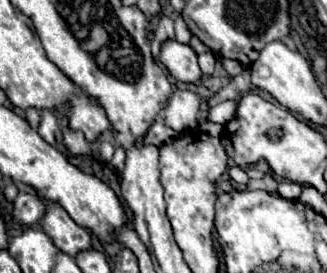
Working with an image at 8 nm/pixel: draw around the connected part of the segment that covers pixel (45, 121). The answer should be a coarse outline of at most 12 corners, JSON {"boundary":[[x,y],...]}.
{"boundary":[[43,114],[39,134],[51,146],[55,142],[57,118]]}

